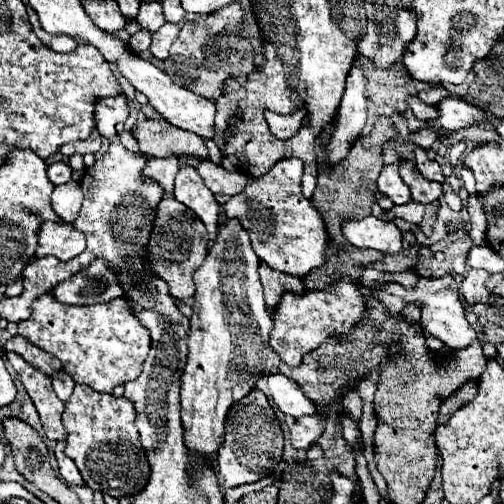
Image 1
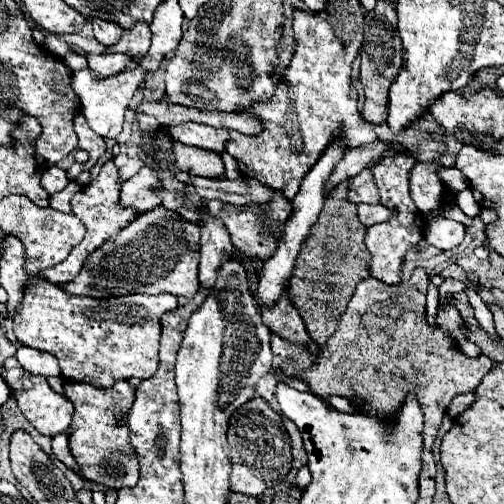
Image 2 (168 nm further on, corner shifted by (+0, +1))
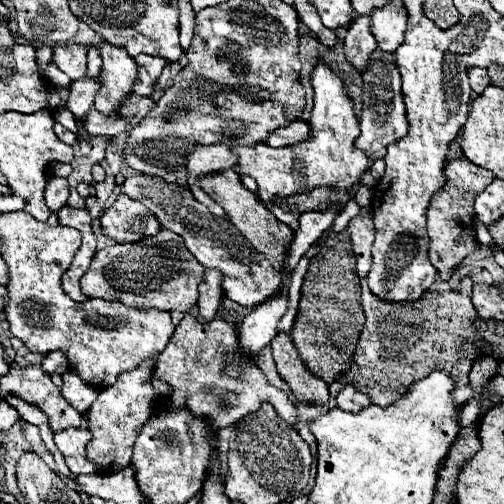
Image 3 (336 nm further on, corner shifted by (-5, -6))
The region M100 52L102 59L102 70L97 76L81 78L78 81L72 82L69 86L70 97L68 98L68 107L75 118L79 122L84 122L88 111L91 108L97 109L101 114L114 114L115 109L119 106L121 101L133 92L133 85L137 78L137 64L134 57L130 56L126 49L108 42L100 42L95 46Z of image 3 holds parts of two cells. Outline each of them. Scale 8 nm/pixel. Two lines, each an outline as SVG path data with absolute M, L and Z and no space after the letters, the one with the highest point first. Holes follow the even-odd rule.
M100 42L95 46L100 52L102 70L99 78L102 82L94 108L101 114L114 114L121 101L133 92L137 78L137 64L134 57L126 49L108 42Z
M99 75L81 78L72 82L69 86L70 97L68 98L68 107L79 122L84 122L88 111L94 108L96 96L102 88L102 82Z

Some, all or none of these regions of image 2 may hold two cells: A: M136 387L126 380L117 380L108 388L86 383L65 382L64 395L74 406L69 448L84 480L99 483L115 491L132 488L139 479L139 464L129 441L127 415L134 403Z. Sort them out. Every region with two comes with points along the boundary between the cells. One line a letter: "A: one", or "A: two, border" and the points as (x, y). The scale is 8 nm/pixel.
A: one

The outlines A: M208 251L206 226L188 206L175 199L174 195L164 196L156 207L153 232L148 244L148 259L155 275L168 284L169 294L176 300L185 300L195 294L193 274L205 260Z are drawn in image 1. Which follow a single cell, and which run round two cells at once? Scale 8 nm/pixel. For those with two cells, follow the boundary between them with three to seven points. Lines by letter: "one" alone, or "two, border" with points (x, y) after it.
A: one

